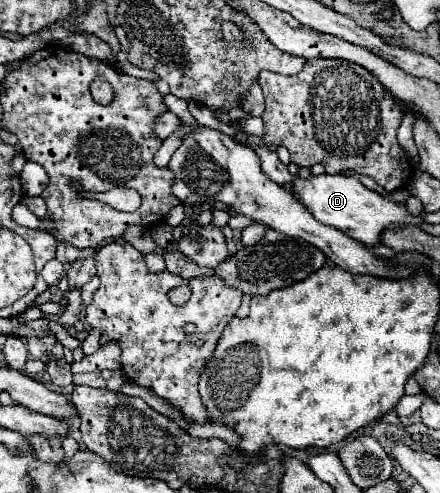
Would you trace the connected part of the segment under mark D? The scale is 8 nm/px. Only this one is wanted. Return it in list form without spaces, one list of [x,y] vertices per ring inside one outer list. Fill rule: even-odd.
[[[321,174],[321,176],[311,176],[307,180],[297,178],[293,182],[293,190],[299,196],[299,202],[303,202],[319,222],[345,232],[347,236],[359,242],[365,242],[367,246],[381,244],[381,234],[393,224],[419,226],[423,222],[421,214],[411,214],[405,204],[391,202],[389,198],[365,188],[353,176]]]

